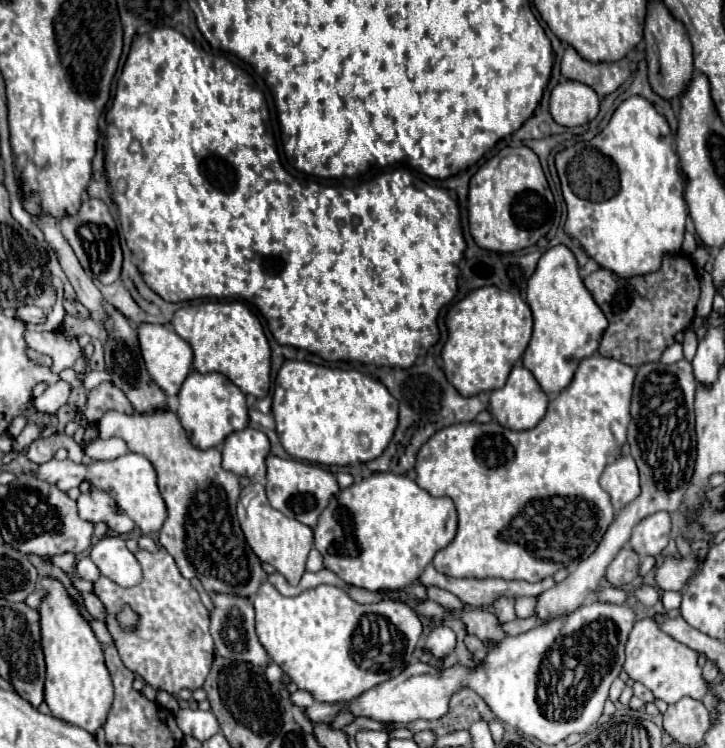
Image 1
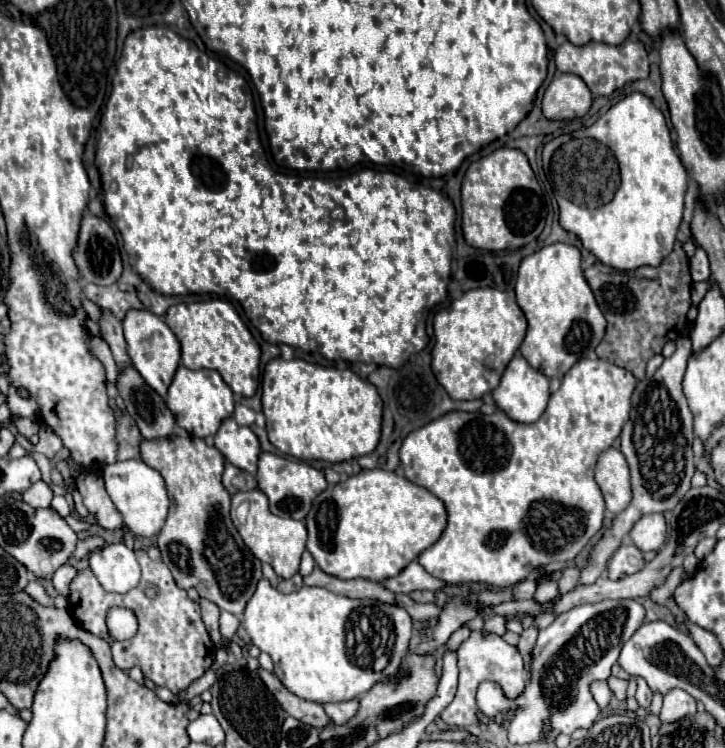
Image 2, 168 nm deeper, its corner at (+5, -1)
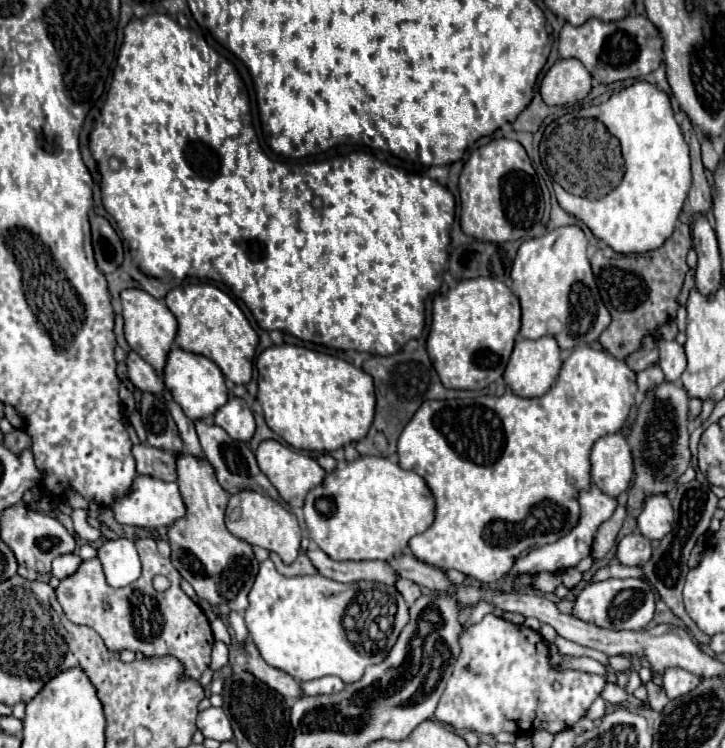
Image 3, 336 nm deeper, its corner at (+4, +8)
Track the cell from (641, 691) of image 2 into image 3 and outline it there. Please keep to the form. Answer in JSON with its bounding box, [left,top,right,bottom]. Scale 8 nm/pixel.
[644,680,668,712]

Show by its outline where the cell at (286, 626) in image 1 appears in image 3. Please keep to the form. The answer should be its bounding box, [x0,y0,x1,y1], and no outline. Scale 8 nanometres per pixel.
[244,560,410,684]

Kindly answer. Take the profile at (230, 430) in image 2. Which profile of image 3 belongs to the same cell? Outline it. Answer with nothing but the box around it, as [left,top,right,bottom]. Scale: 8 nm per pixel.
[214,398,256,442]

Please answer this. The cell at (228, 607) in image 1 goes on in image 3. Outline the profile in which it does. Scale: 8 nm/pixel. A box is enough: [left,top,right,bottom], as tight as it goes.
[212,618,230,644]

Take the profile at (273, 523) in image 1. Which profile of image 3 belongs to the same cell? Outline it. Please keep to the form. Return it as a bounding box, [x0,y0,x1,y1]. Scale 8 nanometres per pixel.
[226,490,302,564]

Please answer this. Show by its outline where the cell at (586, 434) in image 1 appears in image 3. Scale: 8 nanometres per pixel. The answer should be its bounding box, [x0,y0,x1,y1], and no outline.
[398,346,638,584]

